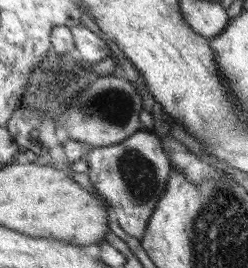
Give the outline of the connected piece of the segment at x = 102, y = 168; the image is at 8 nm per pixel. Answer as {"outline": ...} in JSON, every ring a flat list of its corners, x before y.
{"outline":[[140,130,119,144,95,147,85,154,84,159,89,167,89,179,97,193,110,204,121,228,140,241,172,169,159,136]]}

